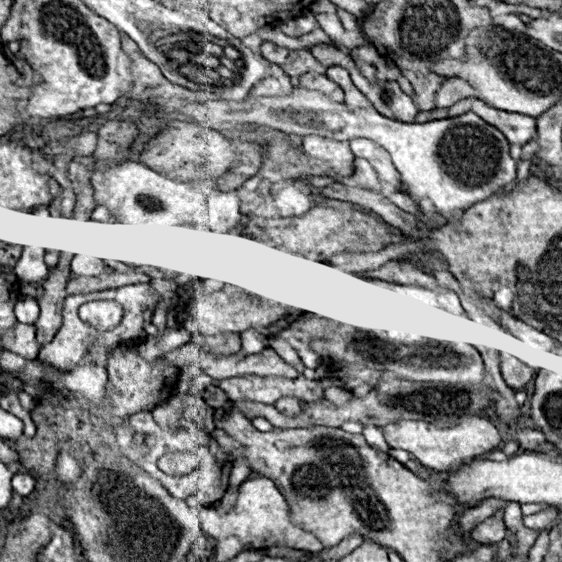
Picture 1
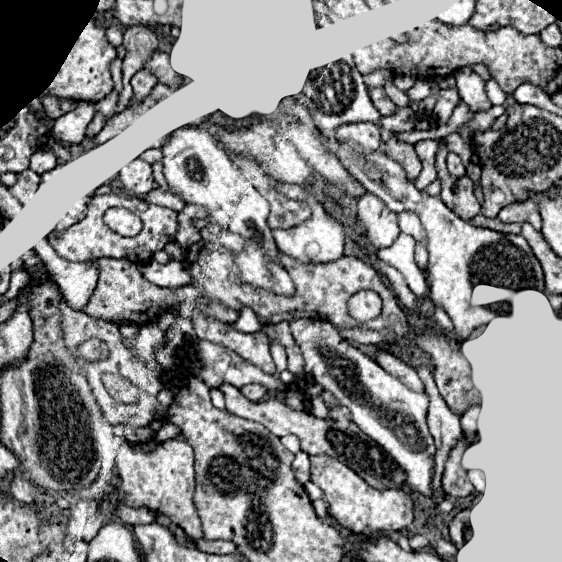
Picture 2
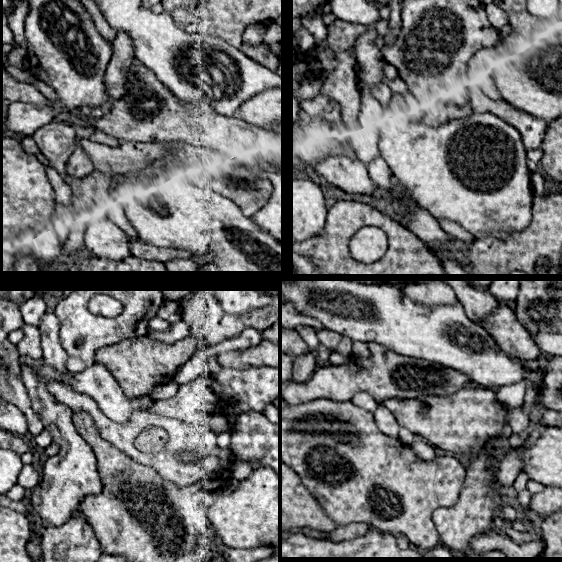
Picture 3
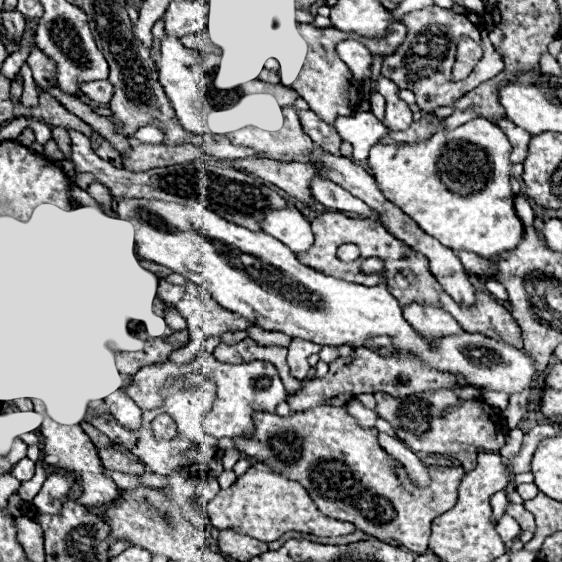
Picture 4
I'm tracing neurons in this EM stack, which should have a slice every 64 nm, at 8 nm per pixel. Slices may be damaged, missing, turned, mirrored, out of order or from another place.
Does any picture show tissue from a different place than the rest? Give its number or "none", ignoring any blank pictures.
none

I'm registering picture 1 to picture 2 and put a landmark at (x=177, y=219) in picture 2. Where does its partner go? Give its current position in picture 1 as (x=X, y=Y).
(x=150, y=291)

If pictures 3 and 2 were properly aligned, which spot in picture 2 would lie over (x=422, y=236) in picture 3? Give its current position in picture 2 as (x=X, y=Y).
(x=414, y=322)

